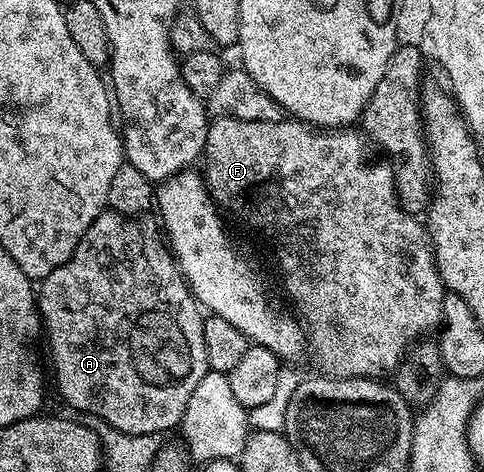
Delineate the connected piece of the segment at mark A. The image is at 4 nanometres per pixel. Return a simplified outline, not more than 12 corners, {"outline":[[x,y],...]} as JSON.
{"outline":[[105,209],[38,283],[56,387],[181,426],[205,316],[155,218]]}

